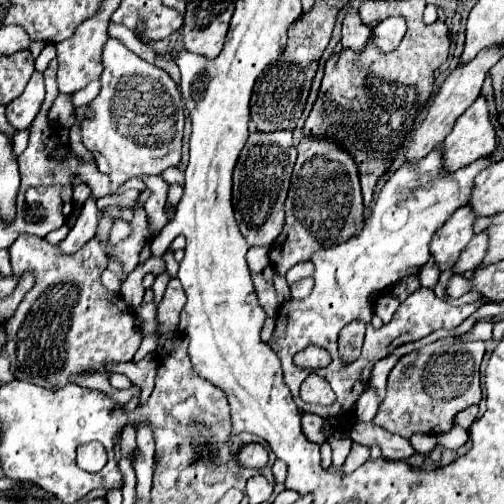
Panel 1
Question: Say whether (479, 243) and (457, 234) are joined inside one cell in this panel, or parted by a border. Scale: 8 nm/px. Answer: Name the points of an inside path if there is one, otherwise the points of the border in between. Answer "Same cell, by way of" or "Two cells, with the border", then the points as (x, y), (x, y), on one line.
Two cells, with the border (451, 269), (457, 263), (463, 248), (470, 244), (474, 235)

